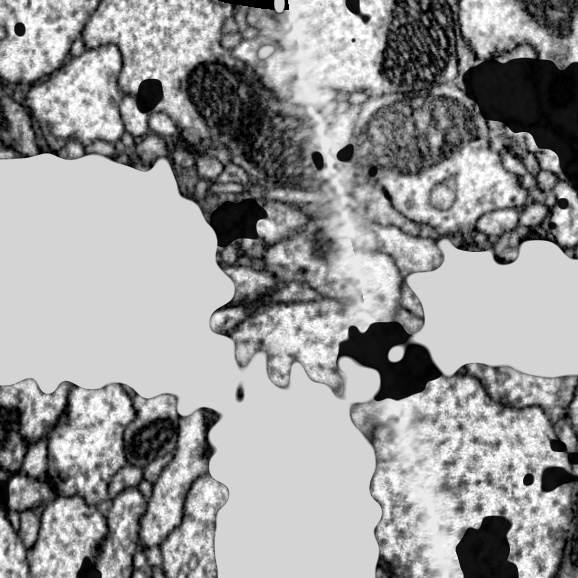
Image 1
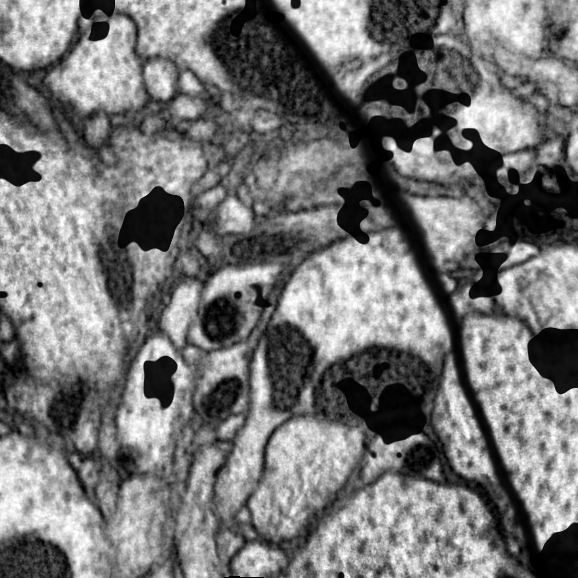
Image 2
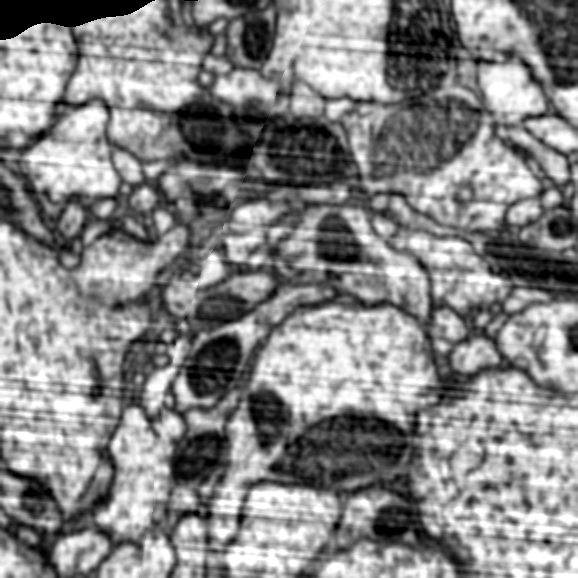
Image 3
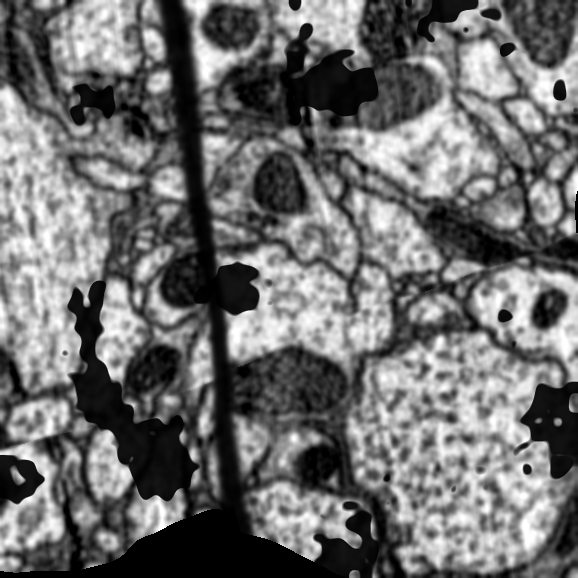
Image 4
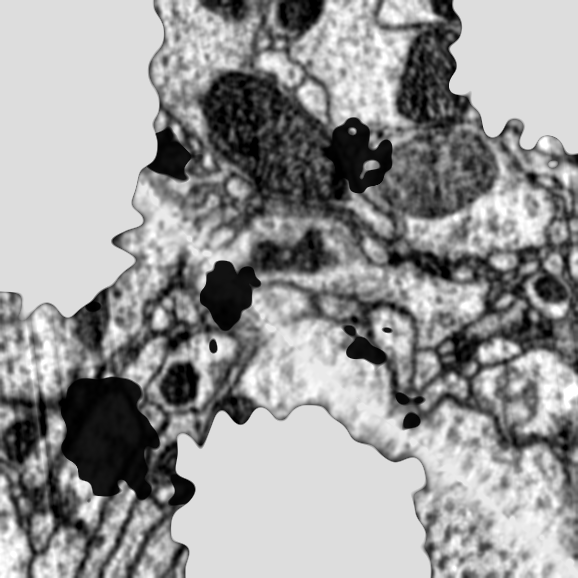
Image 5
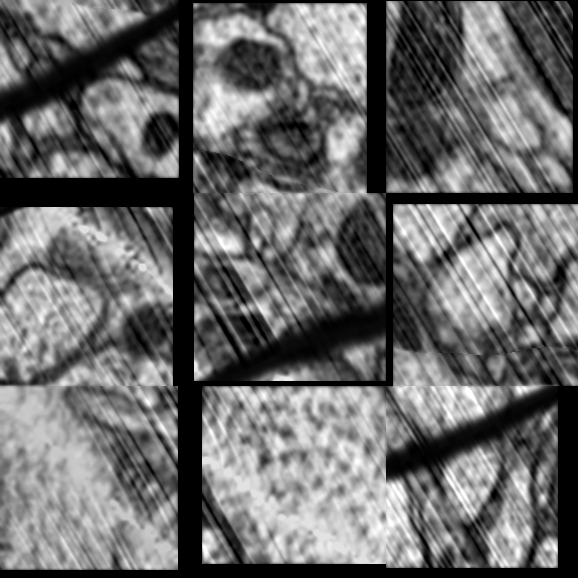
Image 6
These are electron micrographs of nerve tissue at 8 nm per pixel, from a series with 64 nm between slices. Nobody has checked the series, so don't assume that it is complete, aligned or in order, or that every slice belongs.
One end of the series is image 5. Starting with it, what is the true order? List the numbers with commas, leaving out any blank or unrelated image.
5, 2, 1, 3, 4, 6

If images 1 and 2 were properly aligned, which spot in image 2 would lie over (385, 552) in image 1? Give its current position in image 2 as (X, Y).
(473, 473)

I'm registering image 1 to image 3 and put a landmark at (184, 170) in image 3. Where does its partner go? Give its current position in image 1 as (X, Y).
(188, 129)

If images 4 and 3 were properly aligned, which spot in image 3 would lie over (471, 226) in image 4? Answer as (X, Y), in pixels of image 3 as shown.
(523, 252)

